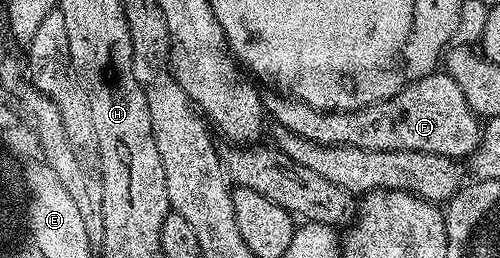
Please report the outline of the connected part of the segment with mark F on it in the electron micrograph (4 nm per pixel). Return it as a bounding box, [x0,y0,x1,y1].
[261,71,482,159]

